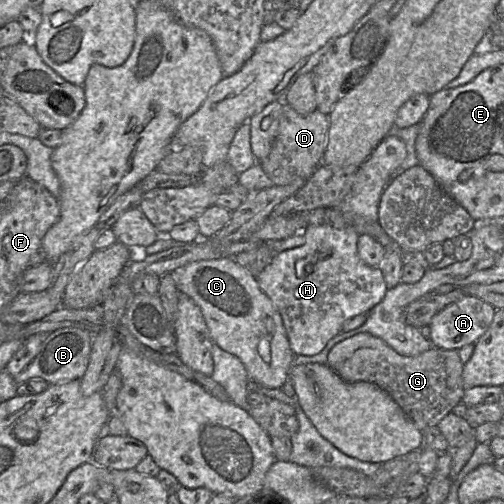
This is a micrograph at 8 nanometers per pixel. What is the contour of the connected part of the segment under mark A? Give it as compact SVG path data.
M470 295L446 306L430 323L431 342L444 350L475 344L489 329L497 309Z

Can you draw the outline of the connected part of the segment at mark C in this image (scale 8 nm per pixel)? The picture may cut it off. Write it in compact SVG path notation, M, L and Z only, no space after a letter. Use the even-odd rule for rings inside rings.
M233 258L196 261L170 273L180 293L188 295L200 308L214 344L238 357L250 381L272 389L281 389L293 366L293 353L282 317L270 298L260 289L257 277L241 267Z

